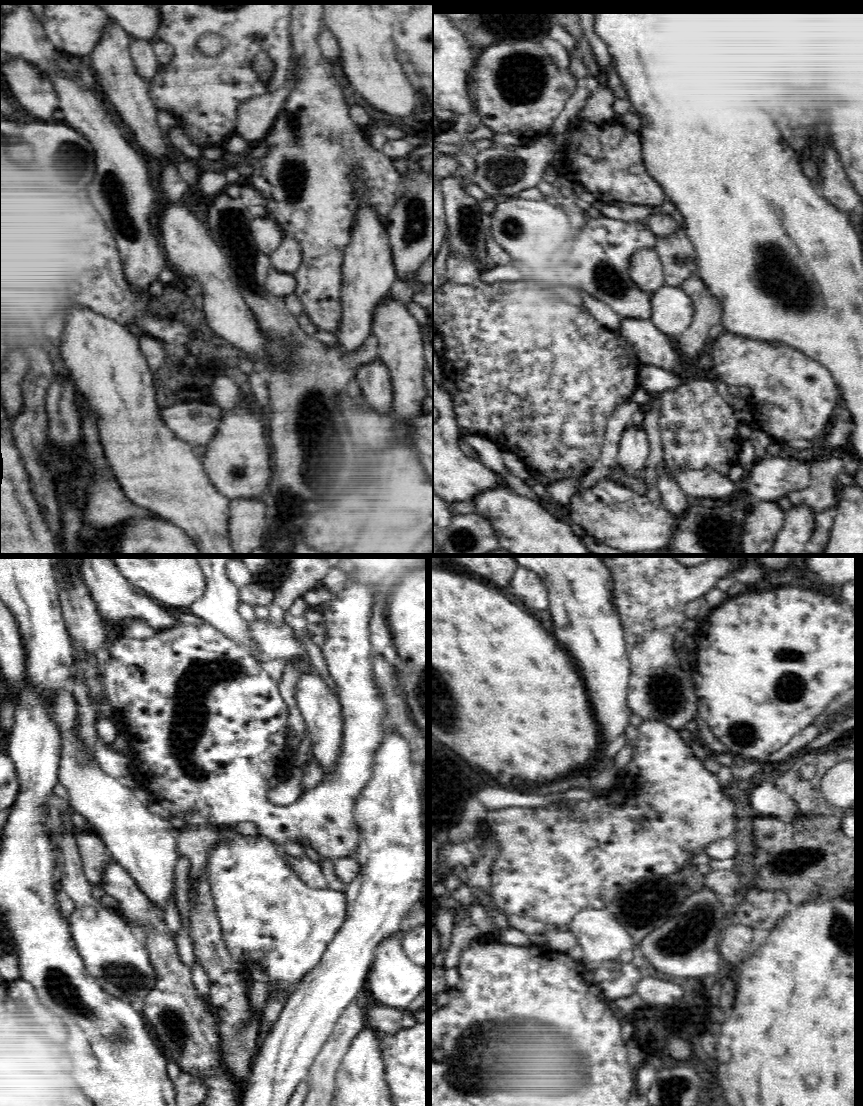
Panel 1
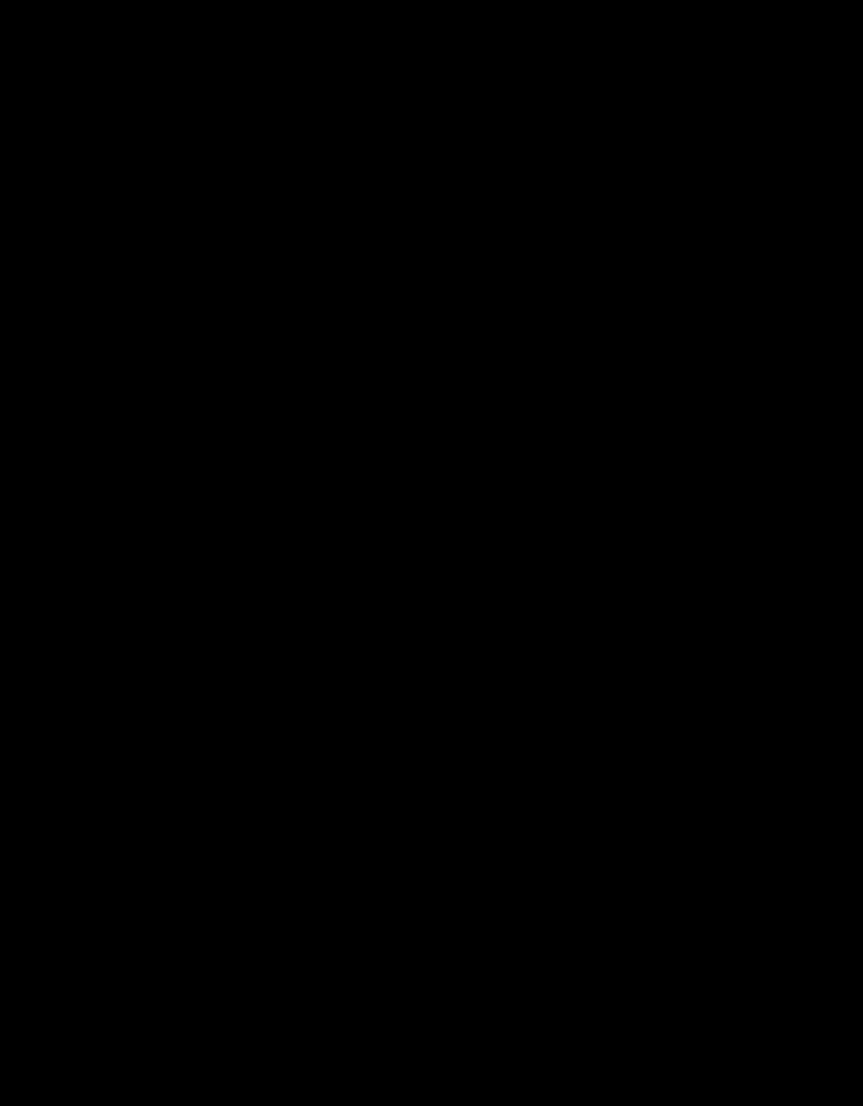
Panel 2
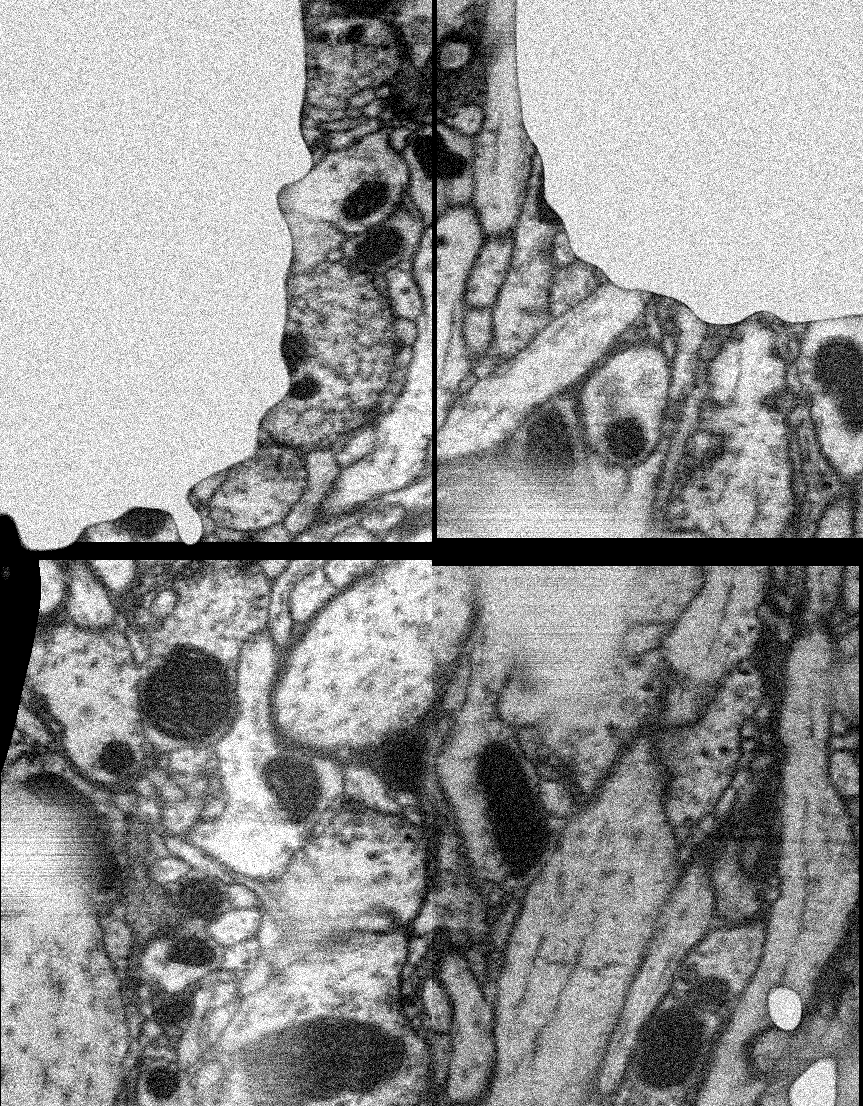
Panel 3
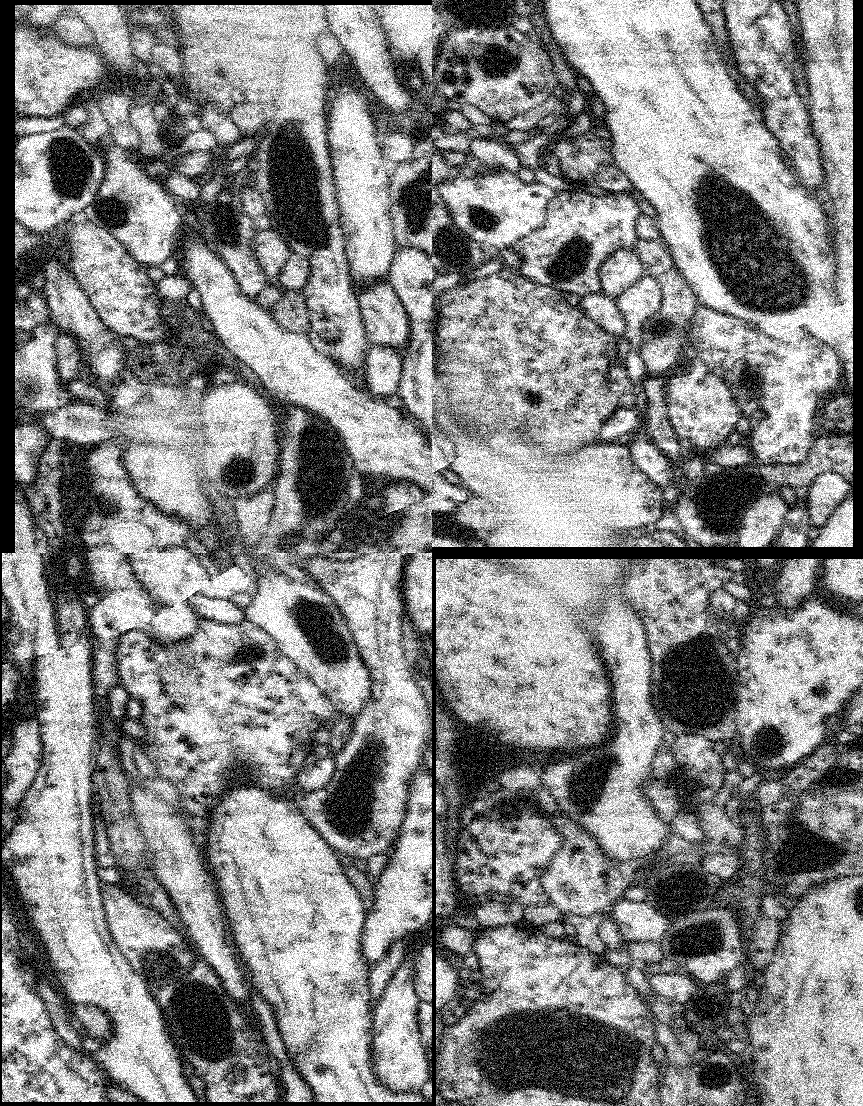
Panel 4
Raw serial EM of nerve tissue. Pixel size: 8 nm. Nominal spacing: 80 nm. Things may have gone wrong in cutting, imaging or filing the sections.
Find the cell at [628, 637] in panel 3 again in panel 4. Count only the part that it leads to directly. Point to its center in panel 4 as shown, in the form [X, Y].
[222, 610]

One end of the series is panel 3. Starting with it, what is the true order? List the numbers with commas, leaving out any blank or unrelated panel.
3, 4, 1

